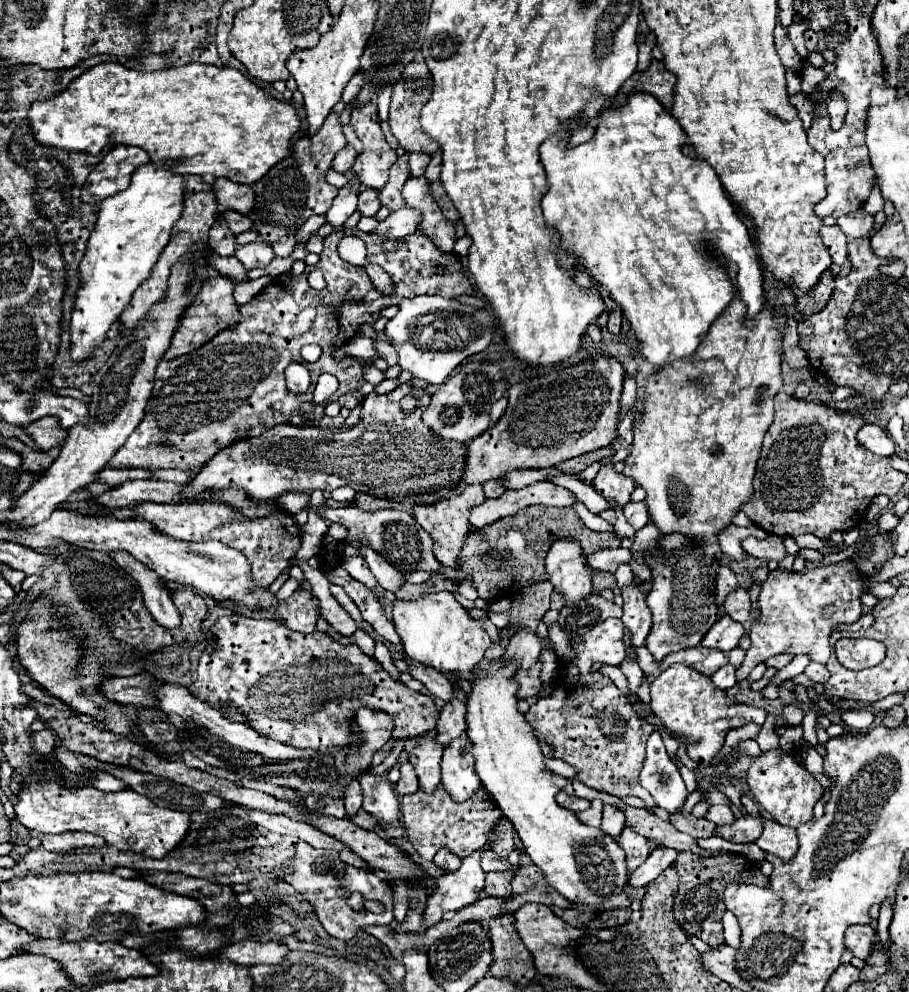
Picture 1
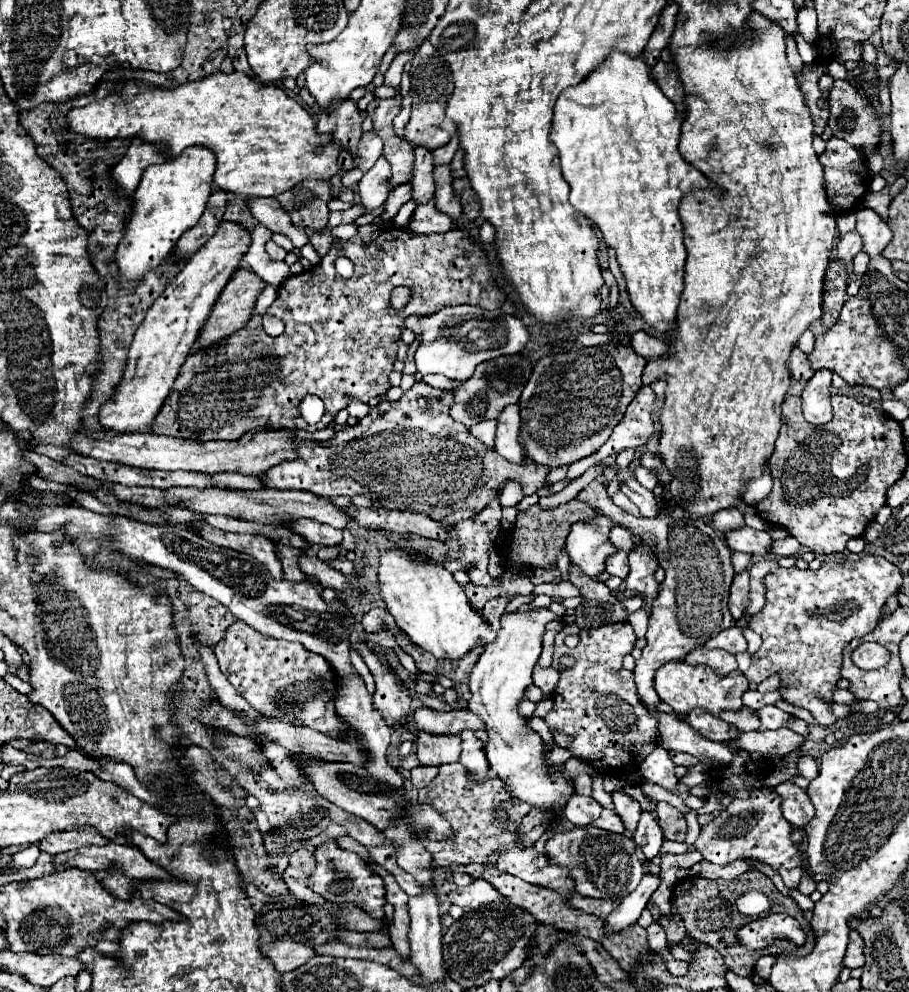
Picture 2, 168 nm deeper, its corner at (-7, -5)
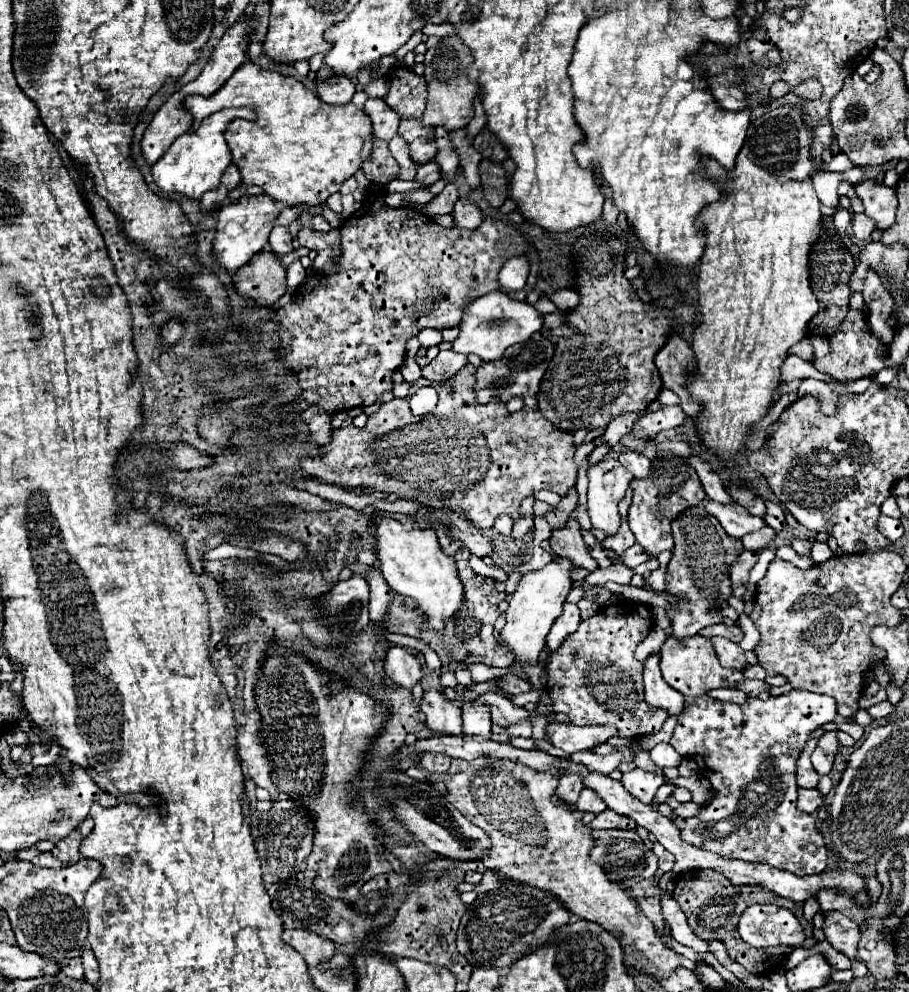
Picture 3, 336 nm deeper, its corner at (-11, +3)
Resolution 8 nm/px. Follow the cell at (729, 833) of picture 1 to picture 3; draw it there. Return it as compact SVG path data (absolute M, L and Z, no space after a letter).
M796 689L780 697L748 697L748 701L742 705L722 703L712 699L710 695L688 697L684 711L678 715L670 745L682 757L696 761L698 771L710 781L714 797L710 799L710 803L700 807L696 817L686 819L686 825L680 829L680 837L694 847L718 853L722 857L768 863L794 875L822 873L828 867L828 849L814 817L798 811L796 807L796 761L804 751L810 733L826 723L836 721L836 717L838 709L832 697Z

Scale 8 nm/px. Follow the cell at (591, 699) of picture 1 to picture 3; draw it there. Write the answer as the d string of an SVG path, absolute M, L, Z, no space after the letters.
M632 601L606 605L594 617L582 621L578 631L568 635L558 651L550 653L550 663L546 665L546 693L552 699L552 711L570 715L576 725L614 725L620 737L660 731L668 713L644 701L644 663L634 657L638 643L646 639L652 627L654 619L650 607Z

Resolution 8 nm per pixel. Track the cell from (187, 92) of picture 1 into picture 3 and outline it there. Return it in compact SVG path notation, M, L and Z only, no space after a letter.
M246 61L242 67L238 67L234 75L222 85L222 89L216 91L216 95L212 97L190 95L184 105L194 115L192 129L196 129L204 117L222 111L226 107L254 107L258 113L258 121L236 119L228 125L224 133L226 143L232 151L232 163L238 165L244 183L262 187L266 195L270 195L274 201L284 203L286 207L312 207L324 203L372 155L372 123L362 109L358 109L354 103L328 105L320 101L298 79L266 71L252 61Z

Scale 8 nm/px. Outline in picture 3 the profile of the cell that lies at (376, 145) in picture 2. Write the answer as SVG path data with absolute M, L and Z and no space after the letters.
M368 99L364 103L364 111L368 113L368 117L372 119L374 123L374 137L378 139L384 139L384 141L390 141L396 131L398 131L398 115L388 107L386 101L382 99Z

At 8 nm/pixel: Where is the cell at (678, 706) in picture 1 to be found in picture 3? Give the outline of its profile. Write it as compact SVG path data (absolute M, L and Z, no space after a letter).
M668 635L668 639L664 641L664 645L660 647L660 669L662 675L666 679L666 683L674 689L678 689L682 695L686 697L698 697L708 693L710 689L718 689L718 687L734 687L738 681L744 679L742 671L734 671L734 669L726 669L720 665L716 651L710 643L710 639L702 637L702 635L694 635L690 639L676 639L674 635Z

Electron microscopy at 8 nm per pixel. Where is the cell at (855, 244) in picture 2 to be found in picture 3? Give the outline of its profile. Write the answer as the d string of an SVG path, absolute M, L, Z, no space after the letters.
M854 215L854 219L852 219L852 229L854 229L854 235L856 235L858 239L870 241L870 235L872 235L872 231L874 231L876 227L874 227L874 221L872 221L870 217L866 217L866 215Z

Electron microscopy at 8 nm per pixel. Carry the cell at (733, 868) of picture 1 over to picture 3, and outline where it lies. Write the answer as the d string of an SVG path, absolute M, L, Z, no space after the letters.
M698 869L698 871L686 871L680 873L680 877L674 883L674 891L672 897L680 903L680 909L686 913L688 917L688 925L694 931L696 937L704 939L704 941L720 941L726 947L726 953L730 955L730 959L734 959L736 963L740 963L746 971L754 973L754 975L766 975L768 971L778 971L778 961L786 955L790 955L794 951L794 947L782 947L782 953L778 953L778 947L774 949L754 949L748 943L742 943L742 939L738 939L738 931L736 931L736 923L738 917L742 915L742 911L754 903L778 903L780 907L788 907L798 919L800 925L804 929L810 929L812 925L802 917L802 903L794 903L790 899L782 899L776 895L772 895L770 891L762 891L758 887L736 887L732 885L722 873L710 871L710 869Z

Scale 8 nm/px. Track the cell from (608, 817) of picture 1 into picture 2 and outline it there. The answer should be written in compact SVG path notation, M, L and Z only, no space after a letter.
M622 791L612 793L612 801L614 801L614 811L620 815L620 819L624 823L624 829L628 833L634 833L634 829L638 825L638 819L640 819L640 813L642 813L640 805Z

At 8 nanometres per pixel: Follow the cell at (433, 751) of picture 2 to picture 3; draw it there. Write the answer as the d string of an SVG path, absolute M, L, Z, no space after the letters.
M426 689L420 701L420 709L426 715L426 725L442 735L462 735L460 707L448 701L438 689Z

